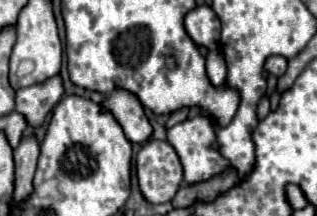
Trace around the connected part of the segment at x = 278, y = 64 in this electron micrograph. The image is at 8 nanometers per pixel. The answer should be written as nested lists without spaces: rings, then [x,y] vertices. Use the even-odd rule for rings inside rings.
[[[269,56],[265,60],[265,70],[275,76],[283,76],[287,70],[287,60],[283,56]]]

